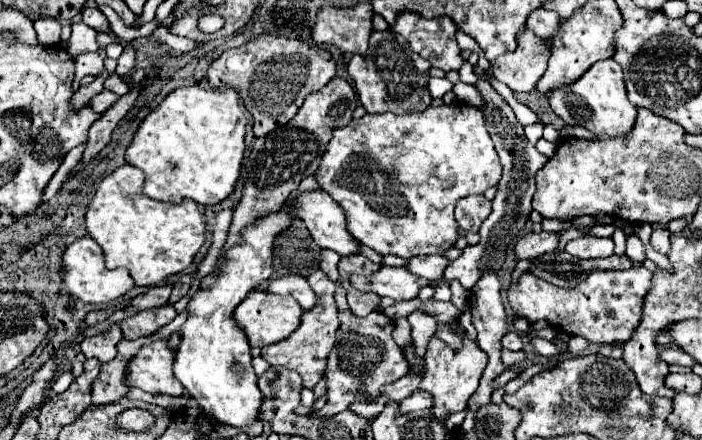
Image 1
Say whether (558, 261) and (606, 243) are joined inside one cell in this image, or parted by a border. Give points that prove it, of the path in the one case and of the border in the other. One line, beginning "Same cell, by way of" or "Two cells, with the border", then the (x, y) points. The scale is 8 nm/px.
Two cells, with the border (564, 250), (568, 252), (568, 254), (571, 254), (576, 258), (581, 258), (584, 260), (613, 256), (613, 254)

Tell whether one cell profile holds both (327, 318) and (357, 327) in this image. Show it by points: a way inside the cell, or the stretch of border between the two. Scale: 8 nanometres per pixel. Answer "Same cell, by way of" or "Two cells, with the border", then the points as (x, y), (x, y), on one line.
Two cells, with the border (325, 376), (328, 354), (329, 351), (332, 350), (332, 348), (334, 347), (336, 332), (338, 331), (338, 328), (341, 324), (334, 293), (337, 286)

